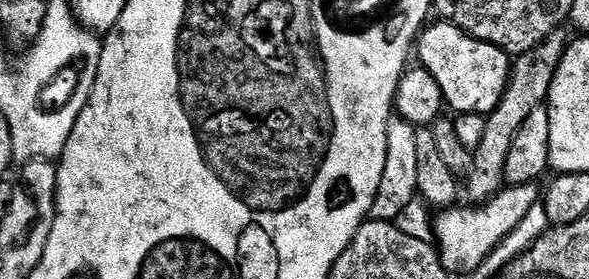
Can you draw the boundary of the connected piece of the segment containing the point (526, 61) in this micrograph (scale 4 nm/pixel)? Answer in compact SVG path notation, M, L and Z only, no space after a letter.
M556 32L546 41L541 41L532 51L519 53L513 58L510 66L510 81L499 105L485 118L484 137L473 152L472 171L464 181L464 193L471 197L471 202L485 203L503 190L512 139L516 139L520 127L524 127L528 115L532 115L532 111L541 109L547 104L554 76L568 46L567 39L562 36L561 32Z

